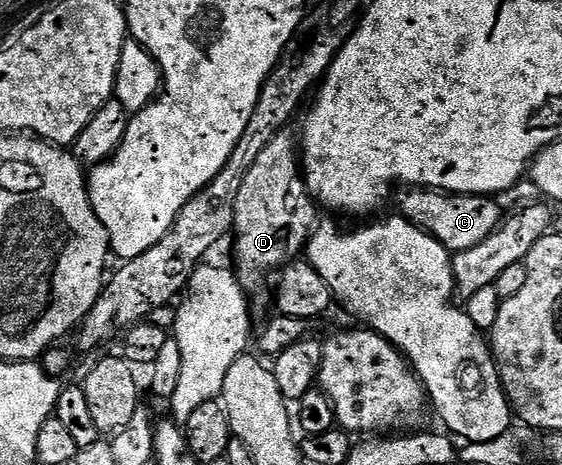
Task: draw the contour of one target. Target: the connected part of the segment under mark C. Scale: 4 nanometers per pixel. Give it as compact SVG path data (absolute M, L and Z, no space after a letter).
M406 187L401 190L398 197L397 212L405 221L411 221L420 231L432 235L451 254L468 251L468 247L477 247L484 243L496 231L504 220L504 210L499 207L494 197L481 197L480 195L464 195L463 193L444 193L441 189L423 189L421 187Z

